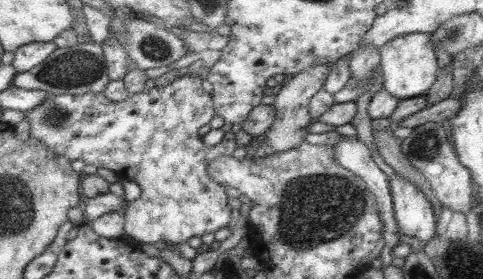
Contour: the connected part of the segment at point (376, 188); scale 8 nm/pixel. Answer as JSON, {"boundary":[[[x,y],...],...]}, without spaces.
{"boundary":[[[342,136],[333,145],[333,153],[336,163],[364,180],[367,191],[374,195],[383,223],[385,245],[392,251],[398,244],[400,231],[394,217],[387,176],[372,162],[370,150],[355,136]]]}

